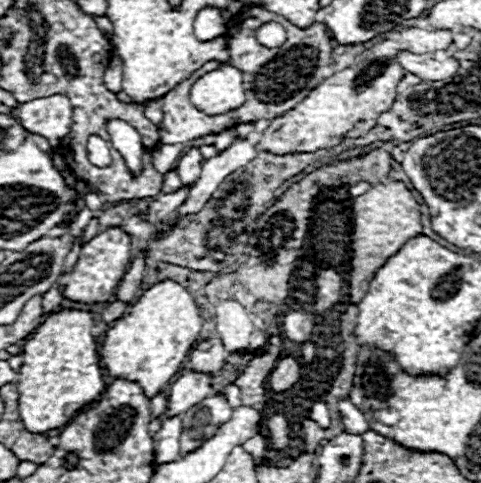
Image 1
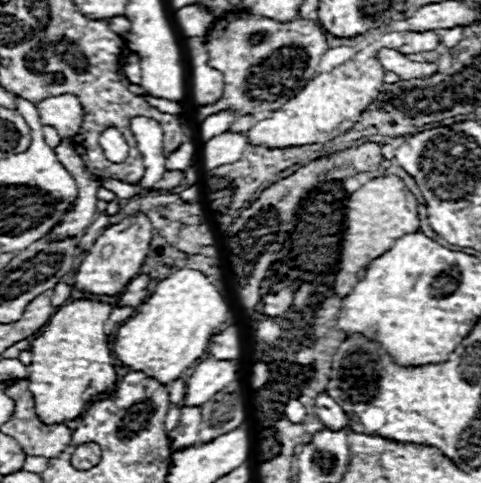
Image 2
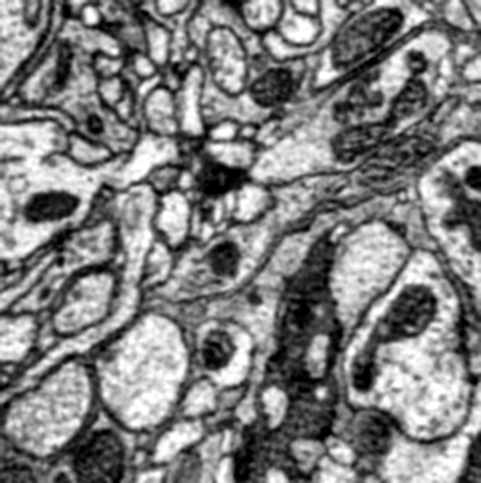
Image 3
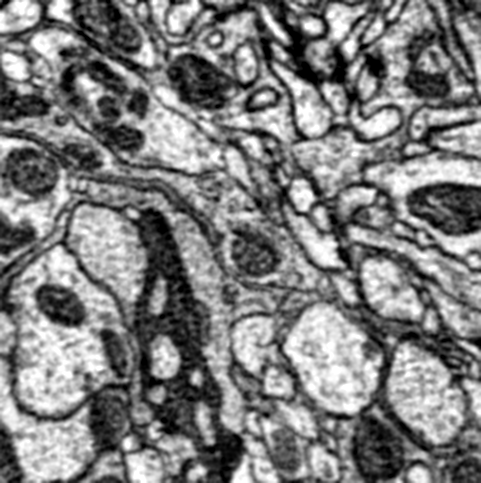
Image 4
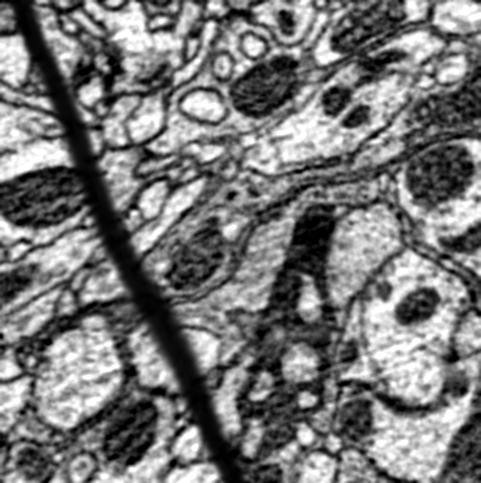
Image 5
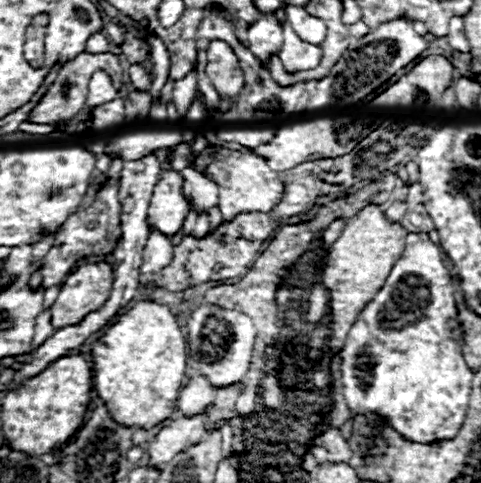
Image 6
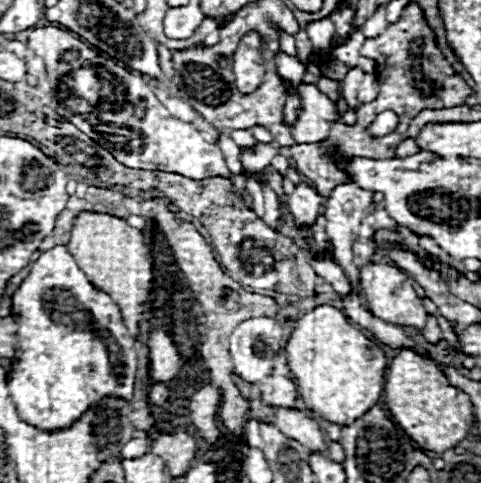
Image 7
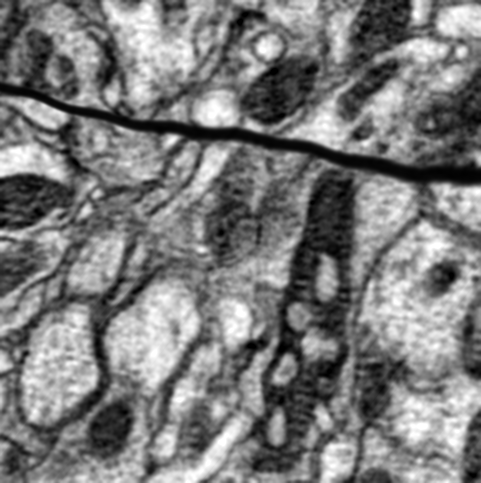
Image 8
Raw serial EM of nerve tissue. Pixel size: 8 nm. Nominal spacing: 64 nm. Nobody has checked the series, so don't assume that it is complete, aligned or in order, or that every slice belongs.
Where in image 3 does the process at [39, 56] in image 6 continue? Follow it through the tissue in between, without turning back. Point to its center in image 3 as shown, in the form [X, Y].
[34, 0]

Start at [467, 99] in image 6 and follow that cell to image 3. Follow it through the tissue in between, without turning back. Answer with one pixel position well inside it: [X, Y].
[461, 53]

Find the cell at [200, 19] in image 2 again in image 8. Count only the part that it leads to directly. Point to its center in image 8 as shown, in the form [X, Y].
[206, 40]

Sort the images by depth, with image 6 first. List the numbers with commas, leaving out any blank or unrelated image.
6, 3, 7, 4, 5, 8, 1, 2

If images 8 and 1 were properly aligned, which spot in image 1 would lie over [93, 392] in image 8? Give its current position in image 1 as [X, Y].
[92, 401]

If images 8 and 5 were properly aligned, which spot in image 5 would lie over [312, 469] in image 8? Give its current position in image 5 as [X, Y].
[292, 481]

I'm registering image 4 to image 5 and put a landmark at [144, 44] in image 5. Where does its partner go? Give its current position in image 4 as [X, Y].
[322, 38]

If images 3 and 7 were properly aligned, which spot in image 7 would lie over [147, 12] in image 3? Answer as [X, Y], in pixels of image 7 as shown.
[333, 12]

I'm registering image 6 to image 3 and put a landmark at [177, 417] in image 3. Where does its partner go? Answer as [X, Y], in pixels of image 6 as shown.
[176, 406]

